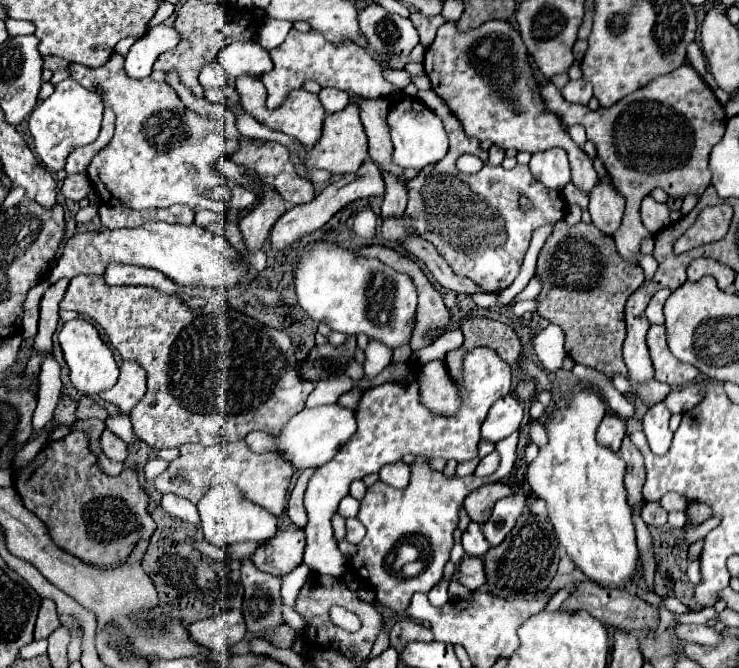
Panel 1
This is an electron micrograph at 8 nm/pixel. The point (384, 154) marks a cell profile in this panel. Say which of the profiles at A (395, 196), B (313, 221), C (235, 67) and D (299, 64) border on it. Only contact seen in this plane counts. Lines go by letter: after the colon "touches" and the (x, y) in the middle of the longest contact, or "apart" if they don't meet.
A: touches (395, 174)
B: touches (375, 162)
C: apart
D: touches (374, 96)

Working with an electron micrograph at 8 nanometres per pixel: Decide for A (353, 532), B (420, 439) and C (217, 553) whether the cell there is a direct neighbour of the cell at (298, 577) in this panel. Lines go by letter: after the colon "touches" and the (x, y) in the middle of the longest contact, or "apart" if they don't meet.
A: apart
B: touches (308, 566)
C: apart

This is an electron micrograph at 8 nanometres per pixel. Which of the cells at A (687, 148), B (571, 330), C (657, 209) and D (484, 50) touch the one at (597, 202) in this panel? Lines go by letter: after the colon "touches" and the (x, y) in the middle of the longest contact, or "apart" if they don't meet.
A: touches (625, 201)
B: touches (600, 229)
C: apart
D: touches (594, 186)

